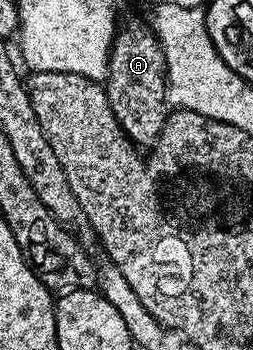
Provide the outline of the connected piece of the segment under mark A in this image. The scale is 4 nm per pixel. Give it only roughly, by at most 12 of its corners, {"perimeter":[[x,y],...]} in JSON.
{"perimeter":[[149,26],[110,49],[106,96],[130,142],[168,118],[166,54]]}

